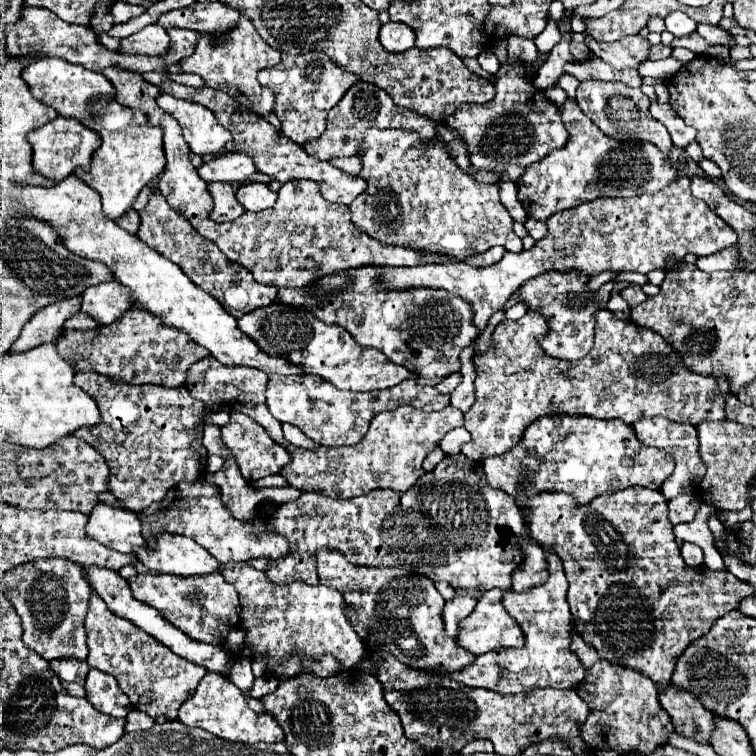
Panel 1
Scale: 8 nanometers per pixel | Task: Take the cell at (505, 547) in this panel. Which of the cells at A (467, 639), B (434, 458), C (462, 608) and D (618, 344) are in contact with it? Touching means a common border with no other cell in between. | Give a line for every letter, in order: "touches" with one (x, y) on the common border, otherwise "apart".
A: touches (491, 589)
B: touches (436, 464)
C: touches (464, 591)
D: touches (470, 459)

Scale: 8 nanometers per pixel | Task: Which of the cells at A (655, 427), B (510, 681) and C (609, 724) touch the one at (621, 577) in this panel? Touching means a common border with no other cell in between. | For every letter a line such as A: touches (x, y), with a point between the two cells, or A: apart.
A: touches (663, 495)
B: touches (567, 600)
C: touches (613, 663)

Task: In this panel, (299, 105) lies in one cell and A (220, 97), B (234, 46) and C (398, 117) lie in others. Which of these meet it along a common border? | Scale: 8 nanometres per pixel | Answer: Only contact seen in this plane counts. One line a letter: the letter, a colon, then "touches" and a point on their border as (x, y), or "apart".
A: touches (290, 139)
B: touches (266, 86)
C: touches (328, 112)

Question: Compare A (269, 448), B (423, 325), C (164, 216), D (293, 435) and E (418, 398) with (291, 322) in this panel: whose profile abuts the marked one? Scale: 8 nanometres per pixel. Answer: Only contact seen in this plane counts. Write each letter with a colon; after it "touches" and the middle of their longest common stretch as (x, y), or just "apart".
A: apart
B: touches (361, 345)
C: touches (256, 308)
D: apart
E: touches (354, 391)

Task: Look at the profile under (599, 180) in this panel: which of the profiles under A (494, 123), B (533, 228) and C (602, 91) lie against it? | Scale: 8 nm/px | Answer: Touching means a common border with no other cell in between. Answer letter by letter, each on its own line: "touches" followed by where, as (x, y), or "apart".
A: touches (553, 149)
B: touches (536, 219)
C: touches (613, 137)

